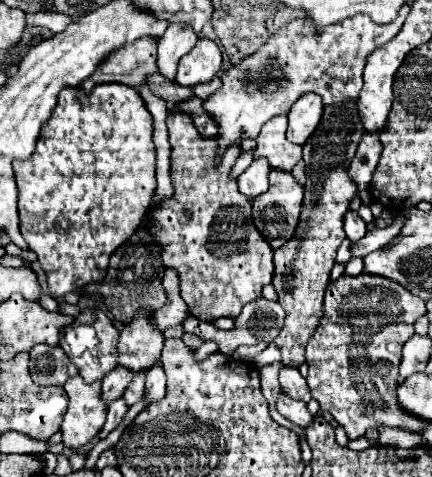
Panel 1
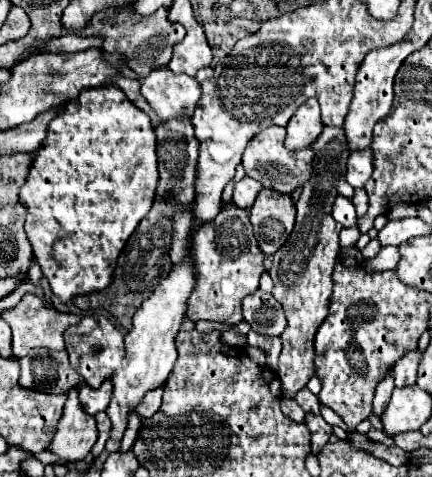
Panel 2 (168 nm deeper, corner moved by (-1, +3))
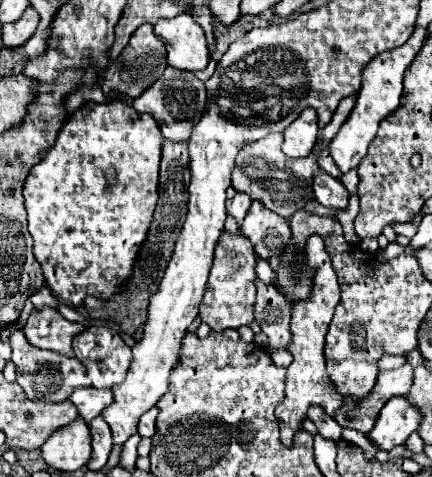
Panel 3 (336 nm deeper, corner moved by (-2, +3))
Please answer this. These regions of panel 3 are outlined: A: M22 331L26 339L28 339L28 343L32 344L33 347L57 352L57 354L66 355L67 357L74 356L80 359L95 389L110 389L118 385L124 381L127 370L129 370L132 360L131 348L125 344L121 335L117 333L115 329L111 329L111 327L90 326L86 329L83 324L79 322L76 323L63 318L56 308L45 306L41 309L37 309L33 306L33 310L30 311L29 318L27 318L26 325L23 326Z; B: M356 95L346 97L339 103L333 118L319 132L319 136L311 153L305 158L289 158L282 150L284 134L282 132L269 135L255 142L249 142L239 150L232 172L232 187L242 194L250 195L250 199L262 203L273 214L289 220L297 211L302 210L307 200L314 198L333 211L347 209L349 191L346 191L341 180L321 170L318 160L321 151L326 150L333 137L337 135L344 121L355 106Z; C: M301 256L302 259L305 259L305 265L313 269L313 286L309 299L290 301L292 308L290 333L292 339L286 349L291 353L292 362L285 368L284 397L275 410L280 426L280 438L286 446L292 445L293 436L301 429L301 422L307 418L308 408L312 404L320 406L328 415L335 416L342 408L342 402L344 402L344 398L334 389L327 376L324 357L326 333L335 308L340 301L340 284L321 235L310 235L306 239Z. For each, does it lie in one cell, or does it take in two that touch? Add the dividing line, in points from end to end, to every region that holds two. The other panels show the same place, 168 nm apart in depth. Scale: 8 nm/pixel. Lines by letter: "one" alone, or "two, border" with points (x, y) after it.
A: two, border (85, 329), (71, 341), (74, 355)
B: two, border (322, 170), (319, 170), (312, 177), (311, 189), (314, 197)
C: one

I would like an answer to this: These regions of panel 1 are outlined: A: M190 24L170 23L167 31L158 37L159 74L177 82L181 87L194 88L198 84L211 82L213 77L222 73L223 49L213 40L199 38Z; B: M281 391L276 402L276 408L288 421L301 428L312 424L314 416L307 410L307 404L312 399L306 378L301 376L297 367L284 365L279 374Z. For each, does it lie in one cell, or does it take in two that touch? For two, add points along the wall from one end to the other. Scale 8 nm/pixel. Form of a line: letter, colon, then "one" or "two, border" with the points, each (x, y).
A: two, border (199, 38), (194, 46), (178, 61), (174, 80)
B: two, border (281, 391), (283, 390), (293, 398), (306, 402)

